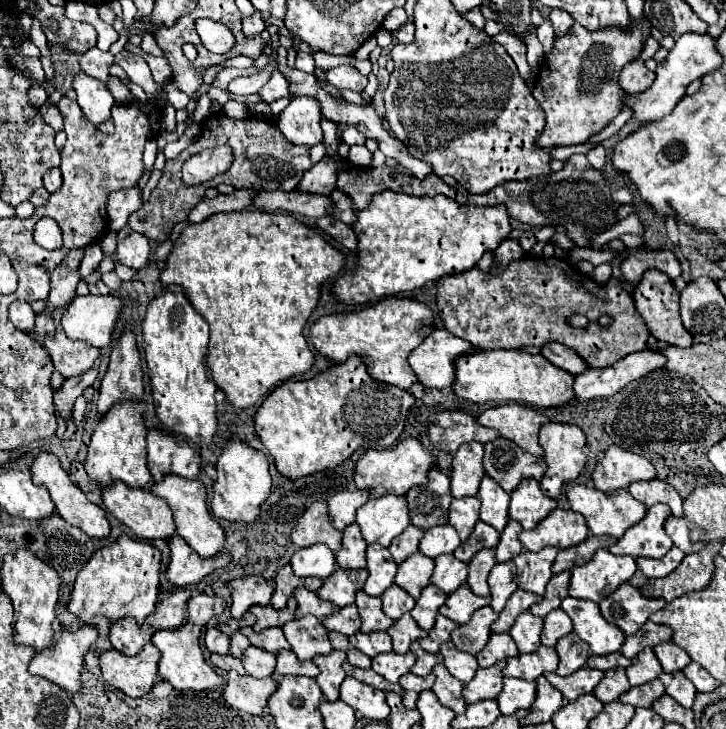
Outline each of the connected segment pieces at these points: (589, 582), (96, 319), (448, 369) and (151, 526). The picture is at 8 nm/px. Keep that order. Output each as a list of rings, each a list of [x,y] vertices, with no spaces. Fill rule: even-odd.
[[[609,550],[595,552],[593,560],[573,570],[569,596],[601,602],[603,598],[613,594],[623,582],[627,582],[635,570],[637,564],[631,556],[613,556]]]
[[[77,296],[65,310],[63,328],[73,340],[85,340],[97,348],[111,344],[123,300],[117,296]]]
[[[435,328],[425,338],[425,342],[409,354],[409,366],[413,368],[417,380],[423,388],[447,388],[453,384],[453,360],[471,350],[473,350],[473,346],[469,342],[465,342],[463,338],[453,336],[445,328]]]
[[[117,484],[117,488],[103,490],[103,504],[117,520],[121,520],[125,526],[129,526],[139,538],[169,540],[175,534],[175,520],[173,520],[173,512],[171,512],[169,504],[163,498],[159,498],[147,490],[125,488],[125,484]]]

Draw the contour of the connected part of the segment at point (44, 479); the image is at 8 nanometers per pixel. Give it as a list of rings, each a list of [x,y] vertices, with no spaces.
[[[41,452],[41,454],[37,456],[37,460],[33,462],[33,466],[31,466],[31,476],[33,476],[33,482],[35,482],[35,484],[41,484],[41,486],[47,488],[47,492],[51,494],[51,500],[53,500],[55,506],[57,506],[57,514],[59,514],[63,520],[67,520],[71,526],[81,528],[85,534],[89,534],[89,536],[93,536],[93,538],[107,538],[107,536],[109,536],[111,524],[109,524],[109,520],[107,520],[105,510],[99,508],[99,506],[95,506],[95,504],[91,504],[91,502],[87,500],[87,496],[81,492],[81,488],[75,486],[75,484],[69,480],[69,474],[61,468],[59,460],[57,460],[53,454]]]

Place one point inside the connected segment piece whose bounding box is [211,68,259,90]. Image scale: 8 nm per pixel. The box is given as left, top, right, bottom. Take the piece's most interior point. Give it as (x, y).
(222, 80)

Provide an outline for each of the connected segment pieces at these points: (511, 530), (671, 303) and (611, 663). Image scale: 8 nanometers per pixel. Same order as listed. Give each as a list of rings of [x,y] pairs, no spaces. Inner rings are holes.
[[[509,520],[509,524],[505,526],[505,530],[501,532],[501,542],[495,548],[497,554],[497,562],[509,562],[513,560],[517,554],[521,554],[523,546],[519,542],[519,534],[521,534],[521,524],[517,524],[515,520]]]
[[[649,270],[643,276],[643,280],[637,284],[633,298],[635,298],[637,312],[645,320],[651,336],[655,336],[657,340],[667,342],[671,346],[679,346],[679,348],[689,348],[691,346],[693,338],[689,336],[689,332],[685,332],[685,328],[681,324],[681,316],[679,316],[679,292],[675,290],[673,282],[665,274],[657,272],[657,270]]]
[[[613,652],[613,654],[607,654],[607,656],[591,656],[589,662],[587,662],[589,668],[597,668],[597,670],[603,670],[603,672],[605,672],[605,670],[611,670],[611,668],[615,668],[615,666],[627,668],[627,666],[631,666],[631,664],[633,664],[633,660],[621,656],[619,652]]]

